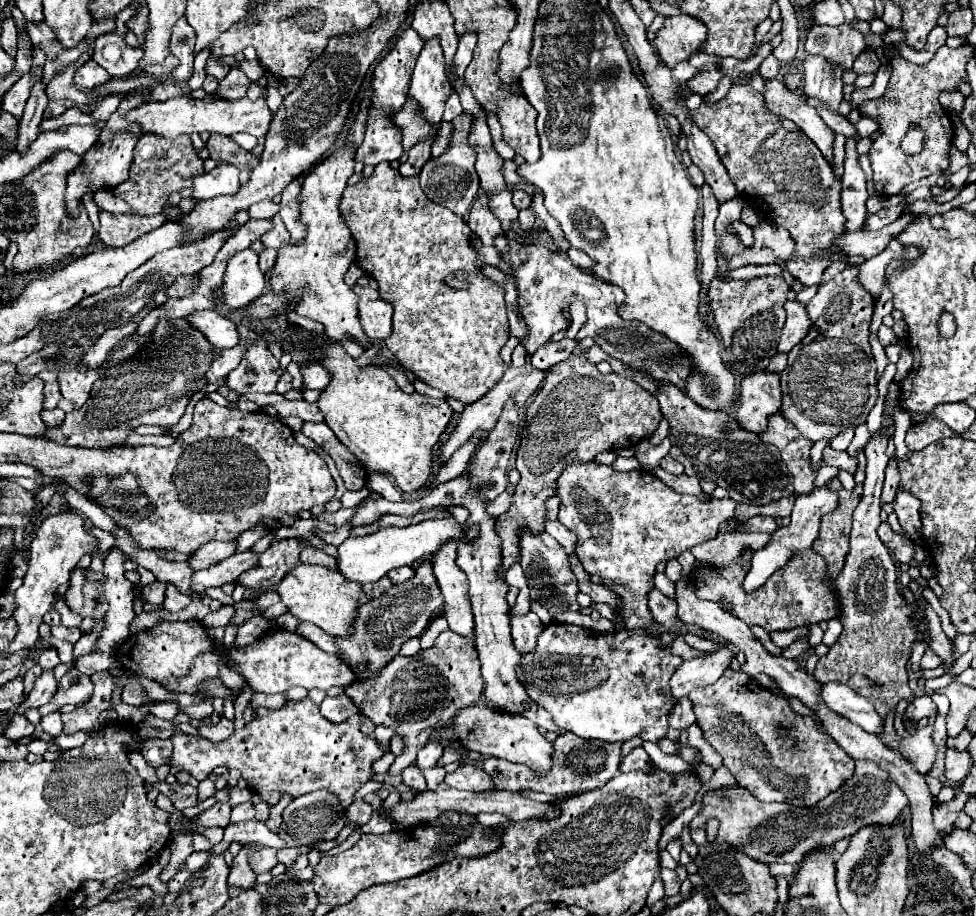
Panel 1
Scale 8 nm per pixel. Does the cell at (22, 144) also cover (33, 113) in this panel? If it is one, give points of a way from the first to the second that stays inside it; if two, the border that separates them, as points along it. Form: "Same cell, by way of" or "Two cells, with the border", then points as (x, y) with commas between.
Same cell, by way of (23, 127)

